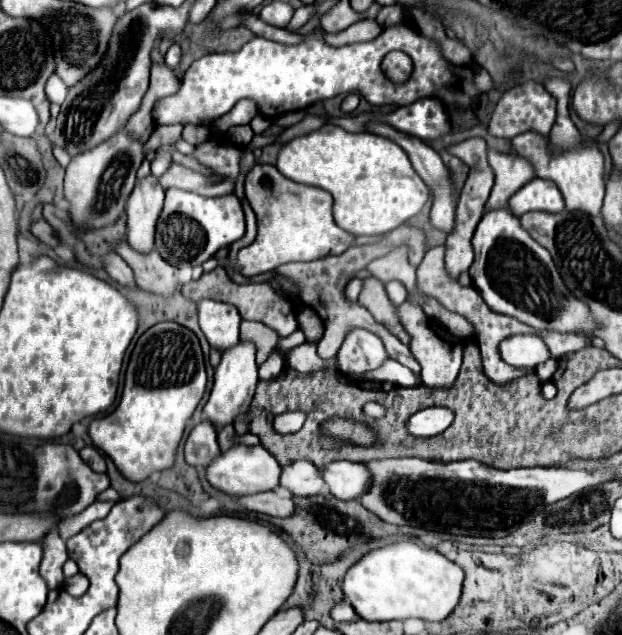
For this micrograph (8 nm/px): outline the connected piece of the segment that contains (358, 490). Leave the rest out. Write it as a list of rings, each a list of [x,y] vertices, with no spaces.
[[[332,462],[324,470],[320,470],[322,478],[328,484],[328,490],[338,500],[360,500],[360,496],[368,490],[370,476],[366,464],[356,462]]]

